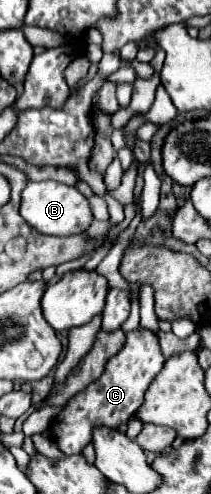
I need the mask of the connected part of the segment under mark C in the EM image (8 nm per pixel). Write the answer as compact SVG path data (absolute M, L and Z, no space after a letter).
M139 327L125 333L125 345L105 363L103 375L81 393L77 393L55 417L49 433L59 451L65 455L77 455L91 441L91 429L95 425L107 425L115 429L117 425L125 423L133 415L133 411L141 407L145 391L161 371L163 363L165 359L159 349L159 339L153 331Z

